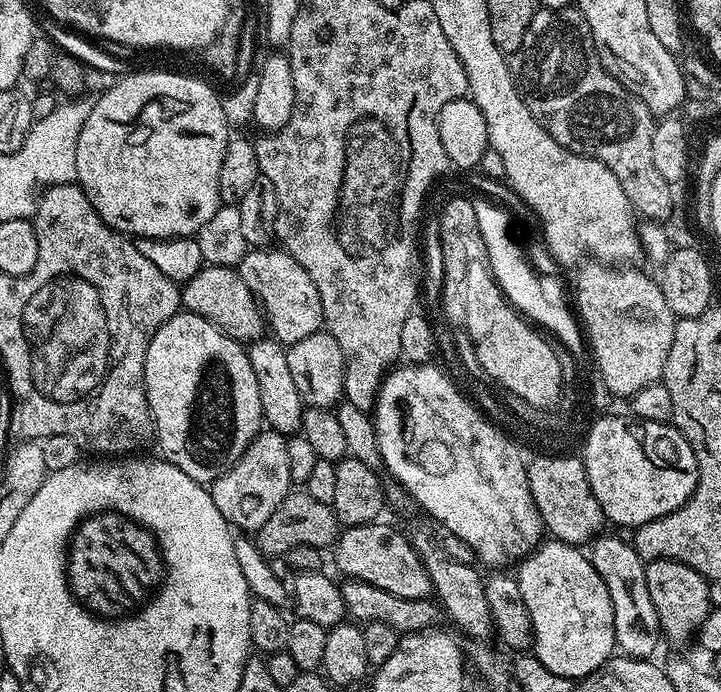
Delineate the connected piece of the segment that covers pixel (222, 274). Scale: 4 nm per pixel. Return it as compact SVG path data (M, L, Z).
M207 265L194 274L194 278L183 281L180 289L180 302L185 312L193 312L216 324L230 338L241 342L261 339L266 332L266 317L260 307L255 292L242 282L236 268Z

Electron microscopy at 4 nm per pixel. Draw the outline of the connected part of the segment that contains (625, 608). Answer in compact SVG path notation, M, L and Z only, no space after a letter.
M601 534L590 545L590 559L594 570L606 582L610 594L610 606L614 606L614 638L621 656L635 660L647 660L655 657L656 647L662 641L658 610L650 599L650 589L646 586L646 561L636 553L627 539L619 540L616 536Z

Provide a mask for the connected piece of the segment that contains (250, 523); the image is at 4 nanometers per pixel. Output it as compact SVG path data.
M261 431L250 442L242 458L238 458L238 462L234 462L230 470L212 481L210 491L214 506L218 506L218 514L222 514L222 518L226 518L233 529L244 534L254 534L269 520L270 514L274 514L274 510L282 506L289 492L293 491L294 481L286 455L287 445L287 439L280 432Z

